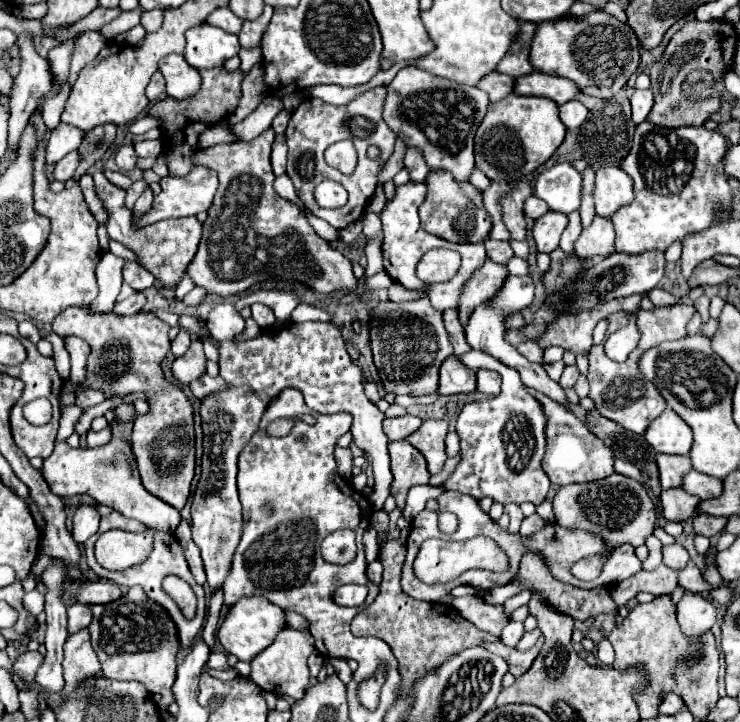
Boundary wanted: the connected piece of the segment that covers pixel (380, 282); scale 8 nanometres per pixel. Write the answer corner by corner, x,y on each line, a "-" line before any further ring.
385,270
369,277
366,281
365,288
368,291
375,289
388,289
392,285
393,281

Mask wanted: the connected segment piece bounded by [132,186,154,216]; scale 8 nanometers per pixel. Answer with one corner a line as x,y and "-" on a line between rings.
148,186
146,190
144,190
144,194
138,198
138,202
136,202
136,206
134,206
134,216
140,216
140,214
144,214
144,212
148,212
148,208
150,208
150,204
152,204
152,198
154,198
154,194
152,194
152,188

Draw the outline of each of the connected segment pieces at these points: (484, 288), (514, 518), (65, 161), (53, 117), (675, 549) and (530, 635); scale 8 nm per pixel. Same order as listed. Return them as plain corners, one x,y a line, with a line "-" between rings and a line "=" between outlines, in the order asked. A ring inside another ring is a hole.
492,260
484,262
484,268
480,268
480,272
476,272
476,276
472,276
472,280
468,282
468,288
464,288
464,296
460,296
458,312
460,312
462,324
468,322
468,312
472,312
472,308
476,308
476,304
482,304
484,300
492,298
500,290
504,276
508,276
506,266
496,264
=
506,504
506,508
504,508
508,514
510,514
510,532
518,532
518,528
520,528
520,522
522,522
522,510
520,510
520,506
518,504
=
74,150
74,152
66,154
66,156
56,164
56,168
54,168
54,180
58,180
58,182
70,180
72,174
74,174
74,170
76,170
76,166
78,166
78,152
=
64,84
60,96
54,96
52,100
46,100
44,106
42,106
42,120
48,128
56,128
58,122
60,122
60,114
64,110
64,104
68,100
68,94
70,94
70,86
=
677,543
663,546
662,556
664,556
664,564
670,566
670,568
674,568
674,570
684,568
686,562
688,562
688,552
686,552
686,548
=
538,628
532,630
532,632
526,632
526,634
520,638
520,642
516,644
516,650
528,650
528,648
540,638
540,634
542,634
542,632
540,632

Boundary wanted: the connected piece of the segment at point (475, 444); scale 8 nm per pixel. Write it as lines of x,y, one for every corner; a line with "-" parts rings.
478,350
460,356
460,360
464,360
464,365
474,371
484,368
500,372
502,392
496,398
464,406
456,426
460,434
462,462
444,486
448,490
476,496
478,500
492,496
496,502
540,504
550,490
550,480
540,464
546,452
546,414
542,404
528,392
520,374
500,360

